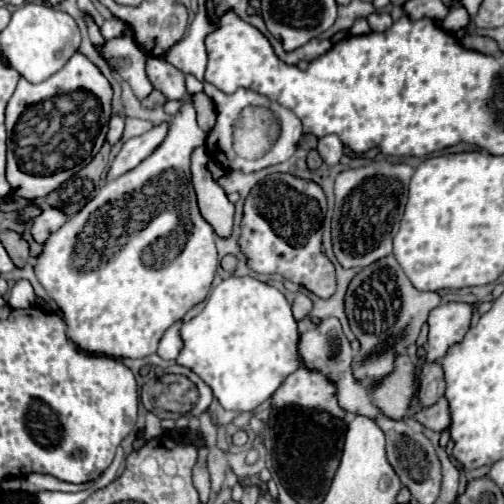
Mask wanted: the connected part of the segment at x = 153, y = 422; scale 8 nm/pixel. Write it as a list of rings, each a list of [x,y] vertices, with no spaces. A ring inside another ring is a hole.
[[[147,413],[147,423],[145,423],[145,439],[159,437],[163,433],[161,429],[161,419],[155,413]]]

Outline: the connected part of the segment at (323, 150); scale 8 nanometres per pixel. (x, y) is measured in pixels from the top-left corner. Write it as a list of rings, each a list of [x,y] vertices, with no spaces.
[[[325,135],[319,139],[317,151],[327,165],[337,165],[341,155],[343,155],[343,143],[337,135]]]

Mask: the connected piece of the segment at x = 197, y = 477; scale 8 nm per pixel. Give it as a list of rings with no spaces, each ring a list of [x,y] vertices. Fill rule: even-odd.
[[[201,445],[197,463],[193,467],[193,485],[199,491],[201,503],[207,503],[209,491],[211,491],[211,479],[209,479],[209,471],[207,471],[207,453],[209,453],[209,449],[205,445]]]

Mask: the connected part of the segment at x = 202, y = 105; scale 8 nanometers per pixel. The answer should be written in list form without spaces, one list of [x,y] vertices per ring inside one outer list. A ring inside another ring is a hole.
[[[195,93],[195,95],[191,95],[191,103],[195,105],[199,127],[205,133],[209,133],[209,129],[215,123],[215,107],[213,107],[213,101],[205,93]]]

